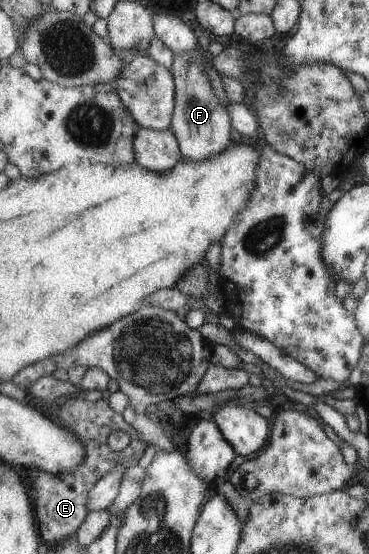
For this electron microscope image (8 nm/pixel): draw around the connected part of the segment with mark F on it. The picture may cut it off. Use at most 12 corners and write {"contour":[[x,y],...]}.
{"contour":[[199,48],[178,53],[171,131],[183,159],[228,151],[235,129]]}

